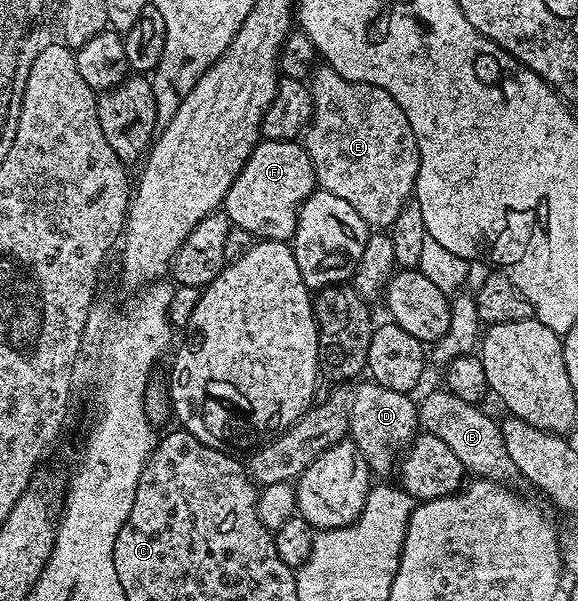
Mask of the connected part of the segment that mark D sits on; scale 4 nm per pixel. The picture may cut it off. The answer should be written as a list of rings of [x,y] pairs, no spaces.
[[[371,381],[355,384],[356,392],[348,409],[348,435],[352,444],[364,460],[368,462],[369,472],[384,475],[395,468],[398,456],[411,444],[418,434],[418,403],[411,394],[394,389],[386,389]]]

